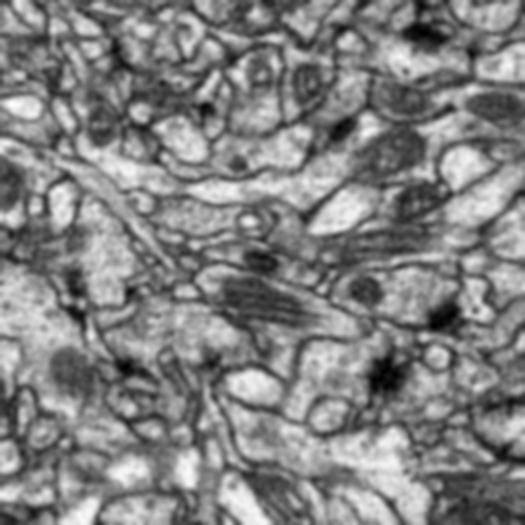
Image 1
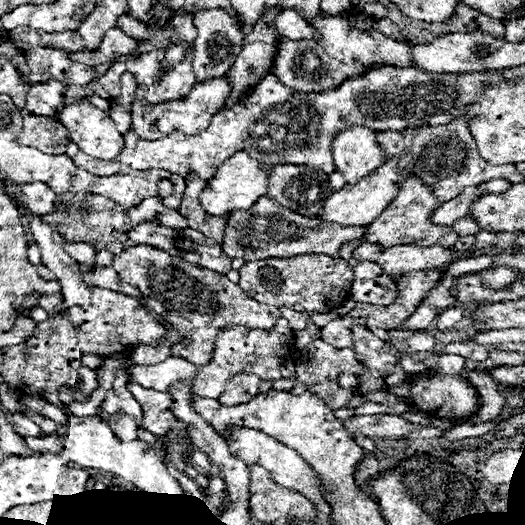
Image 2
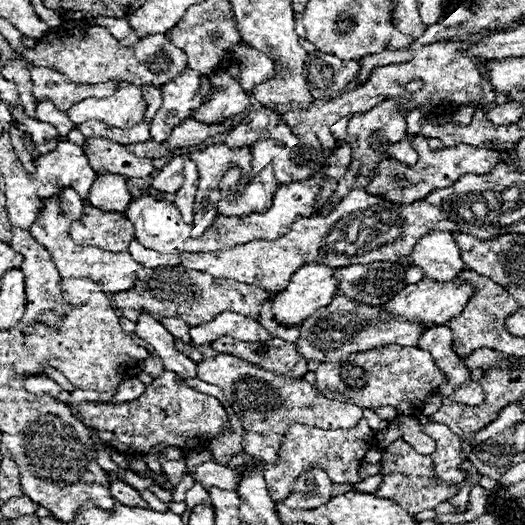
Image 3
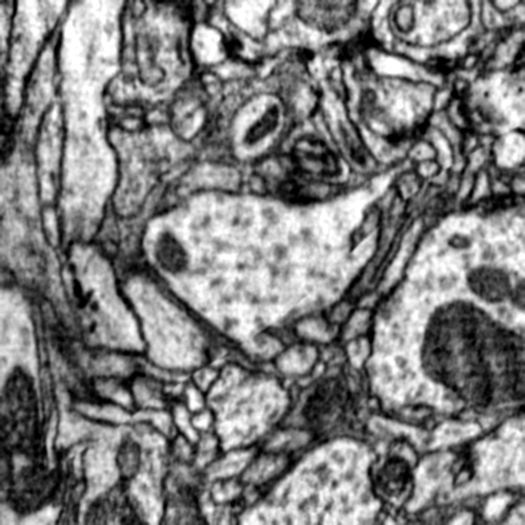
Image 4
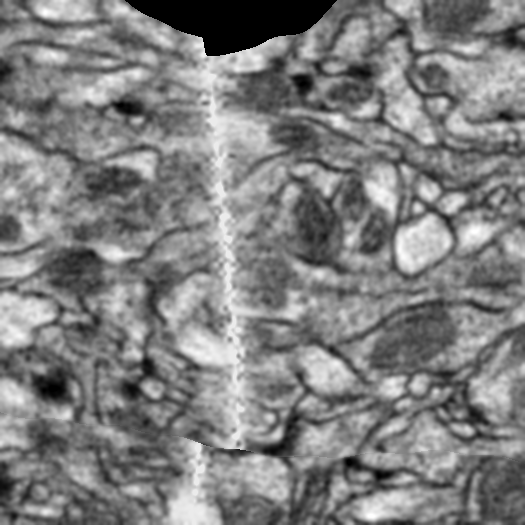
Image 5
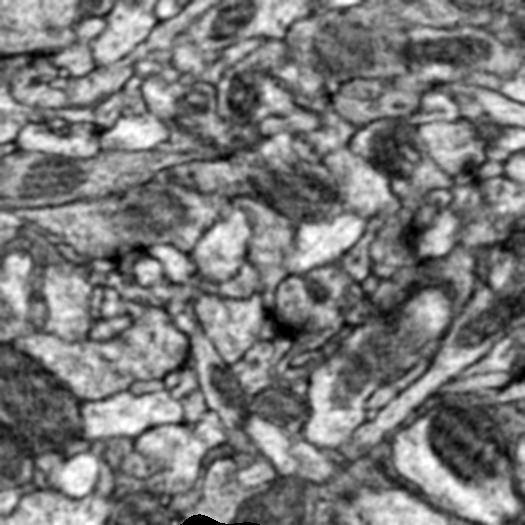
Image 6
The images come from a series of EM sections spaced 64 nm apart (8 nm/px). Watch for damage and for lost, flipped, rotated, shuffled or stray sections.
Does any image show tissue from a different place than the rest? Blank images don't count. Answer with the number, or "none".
4

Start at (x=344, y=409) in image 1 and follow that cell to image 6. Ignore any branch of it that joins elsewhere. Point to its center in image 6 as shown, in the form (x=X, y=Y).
(x=282, y=406)

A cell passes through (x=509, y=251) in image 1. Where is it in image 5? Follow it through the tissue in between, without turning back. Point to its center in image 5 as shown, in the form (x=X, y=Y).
(x=121, y=305)

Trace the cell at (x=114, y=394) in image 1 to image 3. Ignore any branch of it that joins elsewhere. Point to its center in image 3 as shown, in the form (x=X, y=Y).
(x=124, y=493)

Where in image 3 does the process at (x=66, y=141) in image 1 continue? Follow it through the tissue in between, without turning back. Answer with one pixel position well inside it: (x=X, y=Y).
(x=76, y=331)

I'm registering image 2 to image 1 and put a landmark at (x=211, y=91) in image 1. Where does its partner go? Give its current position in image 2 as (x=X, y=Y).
(x=116, y=83)

